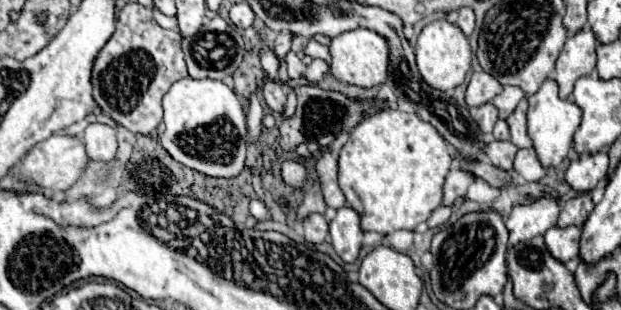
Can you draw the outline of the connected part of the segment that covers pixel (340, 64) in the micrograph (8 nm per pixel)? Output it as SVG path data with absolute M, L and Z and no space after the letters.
M353 29L353 31L341 33L331 39L329 53L331 53L329 73L343 83L351 83L351 85L359 85L359 87L375 87L375 85L381 85L387 77L389 47L387 47L387 41L381 35L377 35L375 31Z

